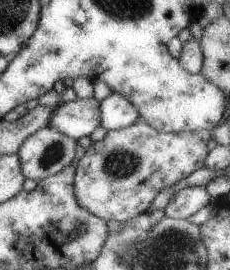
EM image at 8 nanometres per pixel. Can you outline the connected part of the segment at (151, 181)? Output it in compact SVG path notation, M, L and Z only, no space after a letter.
M143 119L128 127L108 130L104 139L92 142L78 161L74 177L76 201L105 222L135 218L150 207L162 189L205 166L210 138L212 130L163 132Z

